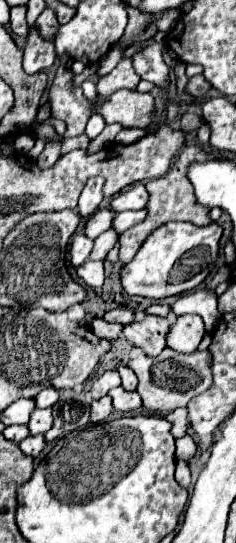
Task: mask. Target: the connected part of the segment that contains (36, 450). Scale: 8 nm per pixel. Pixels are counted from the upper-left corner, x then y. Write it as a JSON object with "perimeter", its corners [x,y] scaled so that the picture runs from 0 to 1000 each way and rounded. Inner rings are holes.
{"perimeter":[[[114,803],[81,825],[114,836],[114,840],[165,840],[191,825],[191,803]]]}

